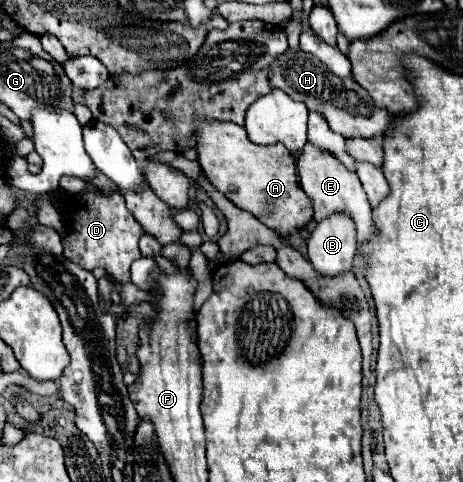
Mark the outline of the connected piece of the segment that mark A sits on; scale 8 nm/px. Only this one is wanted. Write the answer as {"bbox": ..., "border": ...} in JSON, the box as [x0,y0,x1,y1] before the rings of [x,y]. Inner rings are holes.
{"bbox":[197,120,315,236],"border":[[[197,120],[197,154],[199,154],[199,164],[203,166],[203,172],[209,178],[209,182],[221,194],[225,194],[237,208],[251,212],[257,220],[261,220],[267,228],[271,228],[279,236],[291,236],[293,232],[305,228],[313,220],[313,214],[315,214],[313,204],[297,182],[295,158],[283,144],[257,146],[247,138],[243,126],[237,126],[237,124],[205,124],[205,122]]]}

